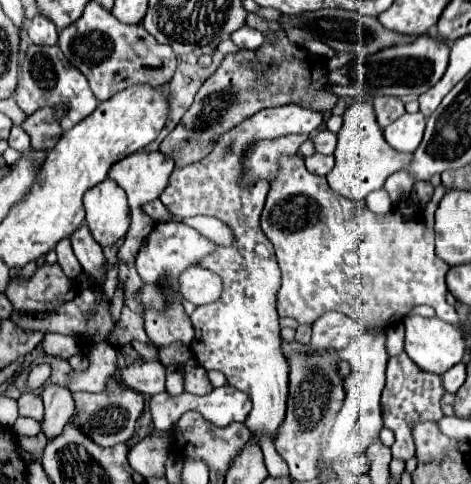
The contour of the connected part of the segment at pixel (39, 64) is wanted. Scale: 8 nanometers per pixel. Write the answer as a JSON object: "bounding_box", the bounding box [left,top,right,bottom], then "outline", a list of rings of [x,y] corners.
{"bounding_box":[14,44,98,128],"outline":[[[44,44],[28,46],[24,60],[22,60],[22,72],[20,72],[20,80],[18,80],[14,98],[24,114],[32,114],[38,108],[54,106],[60,102],[70,104],[70,128],[78,124],[82,118],[86,118],[88,114],[92,114],[94,108],[98,106],[96,96],[92,94],[84,74],[64,58],[58,46],[44,46]]]}

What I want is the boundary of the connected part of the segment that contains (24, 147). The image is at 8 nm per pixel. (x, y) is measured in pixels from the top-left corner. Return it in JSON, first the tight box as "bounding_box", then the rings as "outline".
{"bounding_box":[8,126,30,152],"outline":[[[12,126],[8,144],[10,144],[10,148],[14,148],[18,152],[28,152],[30,150],[30,138],[28,138],[28,134],[20,126]]]}

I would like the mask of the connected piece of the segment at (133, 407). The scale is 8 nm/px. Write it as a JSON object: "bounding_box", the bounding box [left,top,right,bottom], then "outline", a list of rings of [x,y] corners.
{"bounding_box":[74,378,144,446],"outline":[[[110,378],[106,392],[100,392],[100,394],[76,392],[74,394],[74,402],[76,402],[76,410],[78,410],[78,414],[74,418],[76,424],[80,424],[82,430],[92,440],[96,440],[100,446],[112,446],[112,444],[126,442],[132,436],[132,432],[134,432],[136,418],[144,410],[144,396],[134,392],[134,390],[126,390],[114,378]]]}

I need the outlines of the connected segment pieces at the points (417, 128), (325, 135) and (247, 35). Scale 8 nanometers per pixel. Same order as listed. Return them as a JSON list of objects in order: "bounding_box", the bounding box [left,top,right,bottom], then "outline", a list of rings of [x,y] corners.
[{"bounding_box":[384,112,426,152],"outline":[[[420,112],[404,114],[396,122],[384,128],[384,138],[394,150],[414,152],[422,140],[424,126],[426,126],[426,118]]]},{"bounding_box":[314,130,336,154],"outline":[[[322,130],[314,136],[314,144],[316,144],[316,152],[322,154],[334,154],[336,148],[336,134],[330,130]]]},{"bounding_box":[230,26,264,50],"outline":[[[242,26],[242,28],[236,30],[230,38],[232,38],[232,42],[234,42],[238,48],[242,48],[242,50],[256,50],[256,48],[264,42],[264,36],[262,36],[258,30],[250,28],[250,26]]]}]

